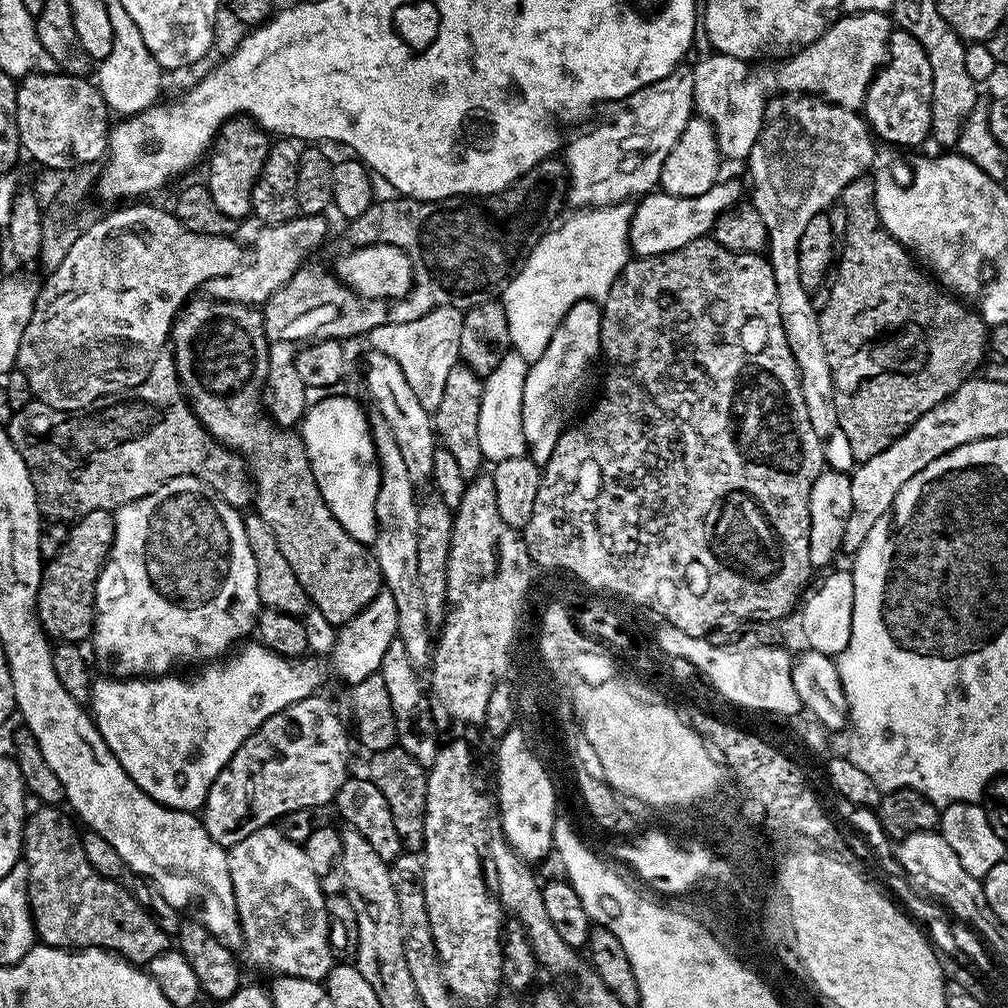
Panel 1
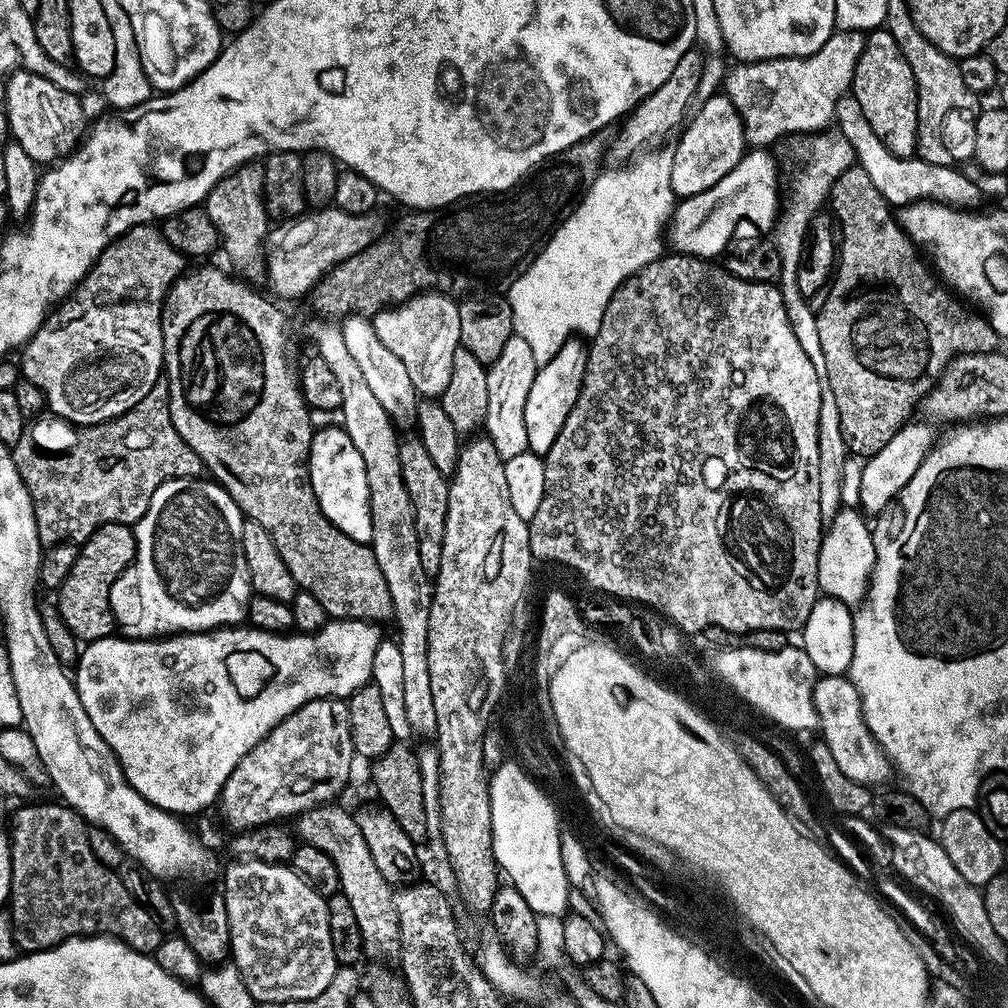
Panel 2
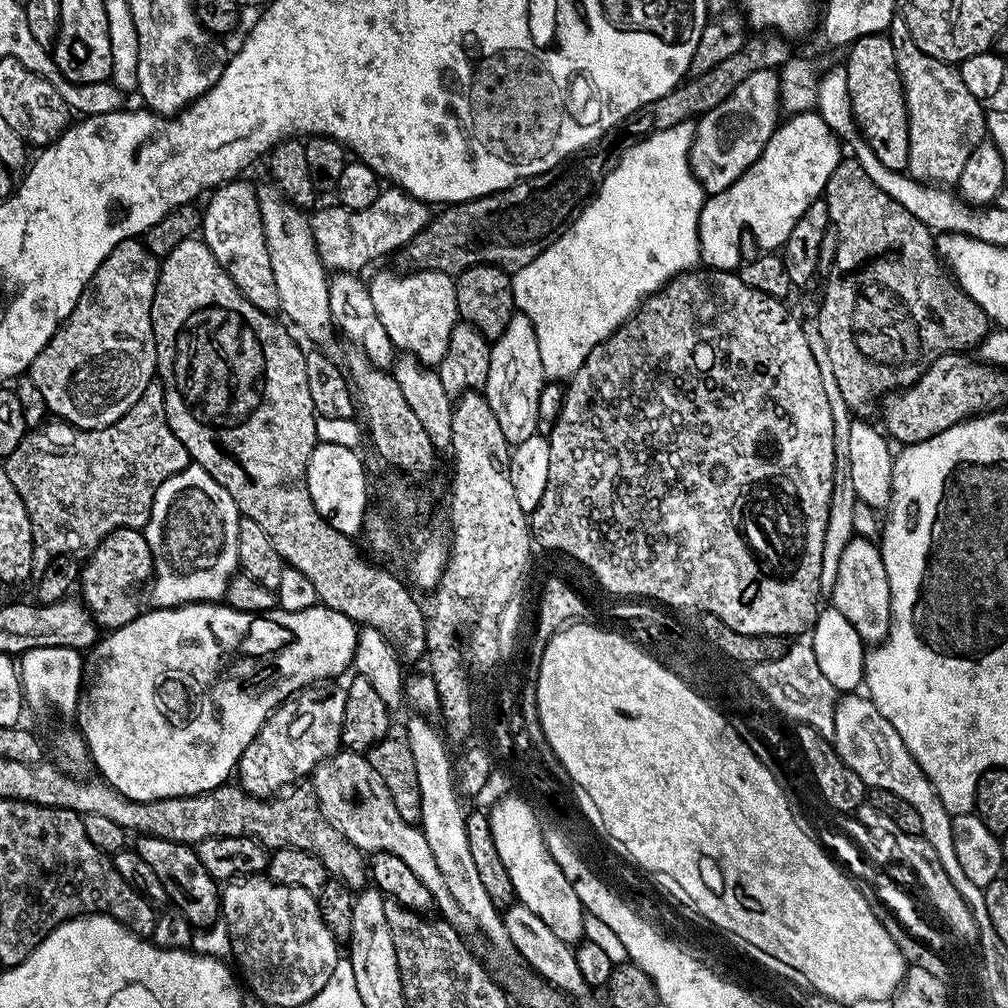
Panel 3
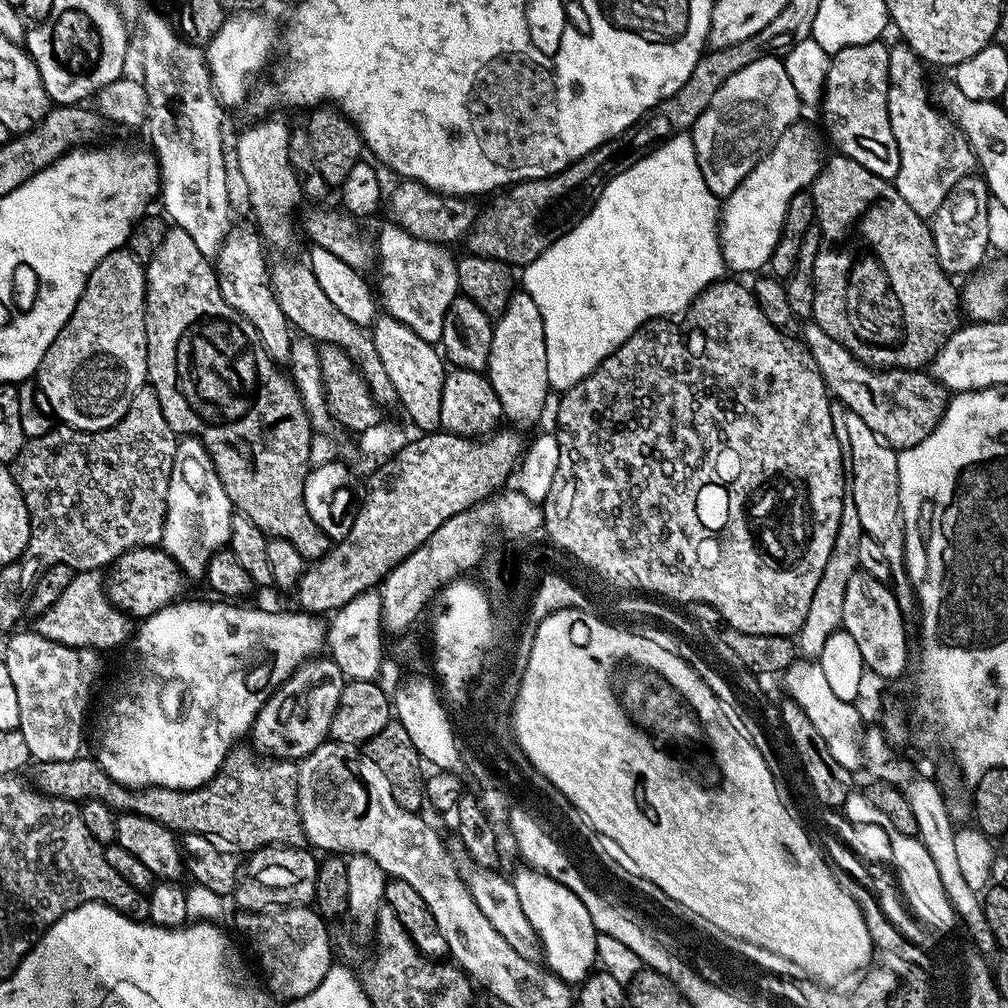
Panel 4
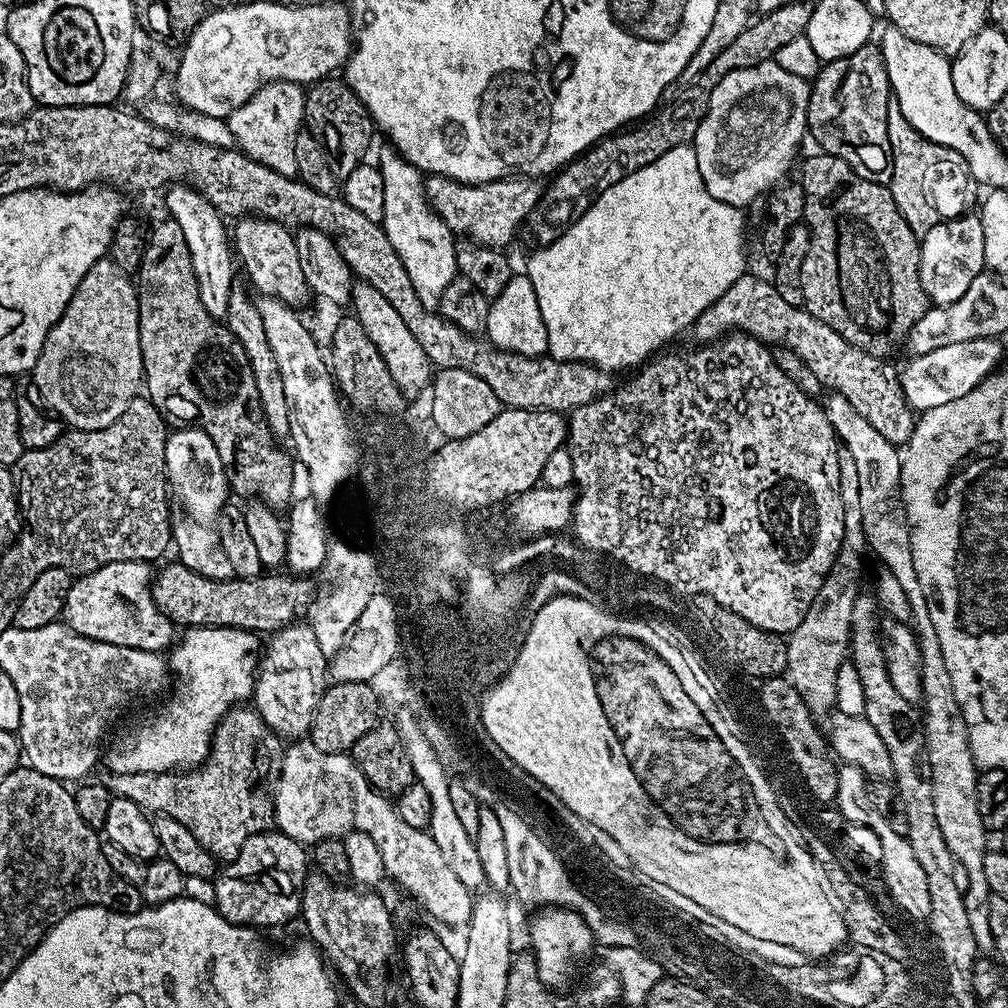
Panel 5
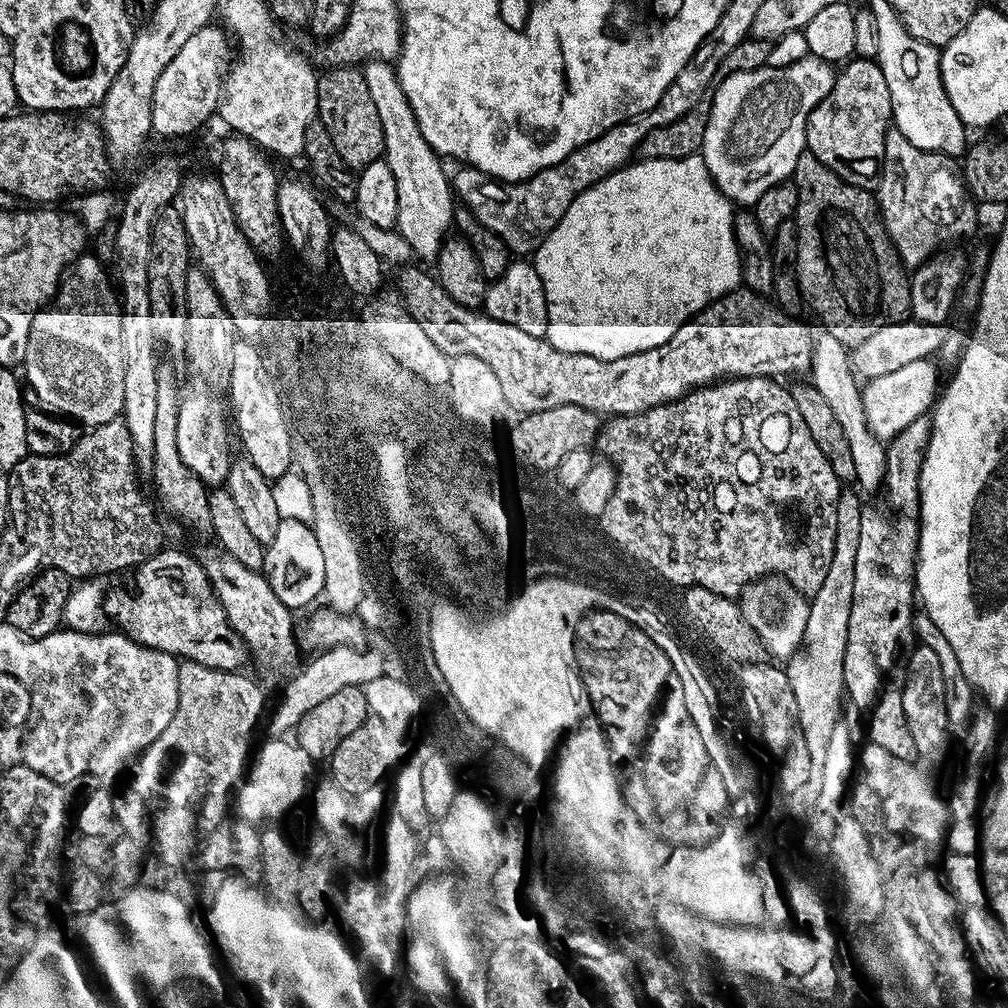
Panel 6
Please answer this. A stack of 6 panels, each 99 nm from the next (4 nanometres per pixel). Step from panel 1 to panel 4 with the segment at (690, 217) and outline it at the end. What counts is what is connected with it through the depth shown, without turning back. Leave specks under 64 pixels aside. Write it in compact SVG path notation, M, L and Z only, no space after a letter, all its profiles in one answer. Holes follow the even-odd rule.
M797 122L788 127L786 134L778 138L776 145L757 162L757 165L746 174L745 180L723 201L720 214L720 249L724 255L725 265L731 271L733 268L736 272L756 274L763 269L760 268L763 264L765 267L771 261L774 246L782 234L786 212L793 198L799 192L811 189L816 176L824 169L826 151L824 152L823 146L820 145L821 133L819 131L816 133L810 125L804 123Z

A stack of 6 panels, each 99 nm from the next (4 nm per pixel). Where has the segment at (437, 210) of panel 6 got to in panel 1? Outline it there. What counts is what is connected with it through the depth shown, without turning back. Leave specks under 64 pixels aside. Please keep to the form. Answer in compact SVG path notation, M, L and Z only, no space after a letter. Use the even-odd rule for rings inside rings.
M435 308L414 322L383 324L367 333L370 348L394 358L410 382L415 397L429 414L435 413L438 402L442 402L442 390L450 370L460 360L460 339L464 312L458 308Z

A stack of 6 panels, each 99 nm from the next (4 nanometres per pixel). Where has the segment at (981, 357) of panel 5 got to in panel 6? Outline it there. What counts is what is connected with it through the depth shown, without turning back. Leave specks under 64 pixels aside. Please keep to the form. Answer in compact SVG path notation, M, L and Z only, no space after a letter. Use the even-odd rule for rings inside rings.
M931 359L910 362L910 366L894 370L894 374L882 374L882 378L874 378L863 385L862 397L866 422L881 442L893 440L899 432L906 430L906 426L910 426L910 422L914 422L914 418L925 415L935 405L938 399L938 387L936 388L936 368L932 363Z

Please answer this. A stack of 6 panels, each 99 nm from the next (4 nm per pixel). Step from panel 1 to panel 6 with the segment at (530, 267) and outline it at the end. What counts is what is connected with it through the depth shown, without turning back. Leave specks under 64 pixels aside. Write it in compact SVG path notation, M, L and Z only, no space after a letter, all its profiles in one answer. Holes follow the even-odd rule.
M700 154L678 158L677 160L637 159L627 166L617 168L605 180L592 184L566 210L566 214L550 230L540 247L534 253L534 263L542 278L542 286L548 303L548 335L547 340L558 350L570 354L590 354L594 358L613 360L630 354L638 354L642 350L650 350L654 346L662 346L687 320L702 311L707 304L726 295L742 284L742 257L736 246L736 235L732 229L734 204L716 188L706 168L706 162Z

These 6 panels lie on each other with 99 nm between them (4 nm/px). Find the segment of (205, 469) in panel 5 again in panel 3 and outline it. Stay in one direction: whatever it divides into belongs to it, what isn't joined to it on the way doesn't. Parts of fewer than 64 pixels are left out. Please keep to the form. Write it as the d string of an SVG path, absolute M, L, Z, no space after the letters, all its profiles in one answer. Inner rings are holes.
M192 462L184 471L166 478L154 494L148 523L142 531L150 546L152 555L152 604L157 608L178 608L182 604L199 604L201 602L220 602L227 597L228 584L237 575L240 567L238 558L238 526L240 511L230 498L230 494L205 468Z

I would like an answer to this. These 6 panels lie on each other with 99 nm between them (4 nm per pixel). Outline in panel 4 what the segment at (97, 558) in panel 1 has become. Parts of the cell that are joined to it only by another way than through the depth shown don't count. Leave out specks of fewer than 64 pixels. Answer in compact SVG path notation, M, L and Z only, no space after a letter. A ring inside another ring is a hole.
M160 546L132 548L129 552L122 553L110 565L110 571L106 576L110 602L114 607L122 609L129 618L152 616L168 604L177 603L181 599L180 591L183 590L184 583L184 573L174 562L174 558L170 558L170 554L166 554Z

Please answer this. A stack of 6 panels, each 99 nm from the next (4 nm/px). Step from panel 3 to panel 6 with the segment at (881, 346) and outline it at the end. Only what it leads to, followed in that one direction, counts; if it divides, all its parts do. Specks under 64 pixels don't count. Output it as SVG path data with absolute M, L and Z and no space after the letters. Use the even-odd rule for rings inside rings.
M807 150L798 158L790 178L796 183L798 190L798 206L794 217L796 221L796 280L800 283L800 292L805 298L807 307L813 308L817 318L824 323L821 324L823 331L834 334L834 338L838 338L838 342L842 342L846 346L855 346L866 342L866 338L870 338L870 334L874 334L874 330L887 324L897 324L899 320L909 319L912 310L910 276L896 252L896 247L892 245L892 240L888 236L884 220L880 217L880 205L875 195L868 188L859 188L840 179L838 174L834 174L834 170L822 166L822 162L818 162L818 158L814 158L814 154Z

